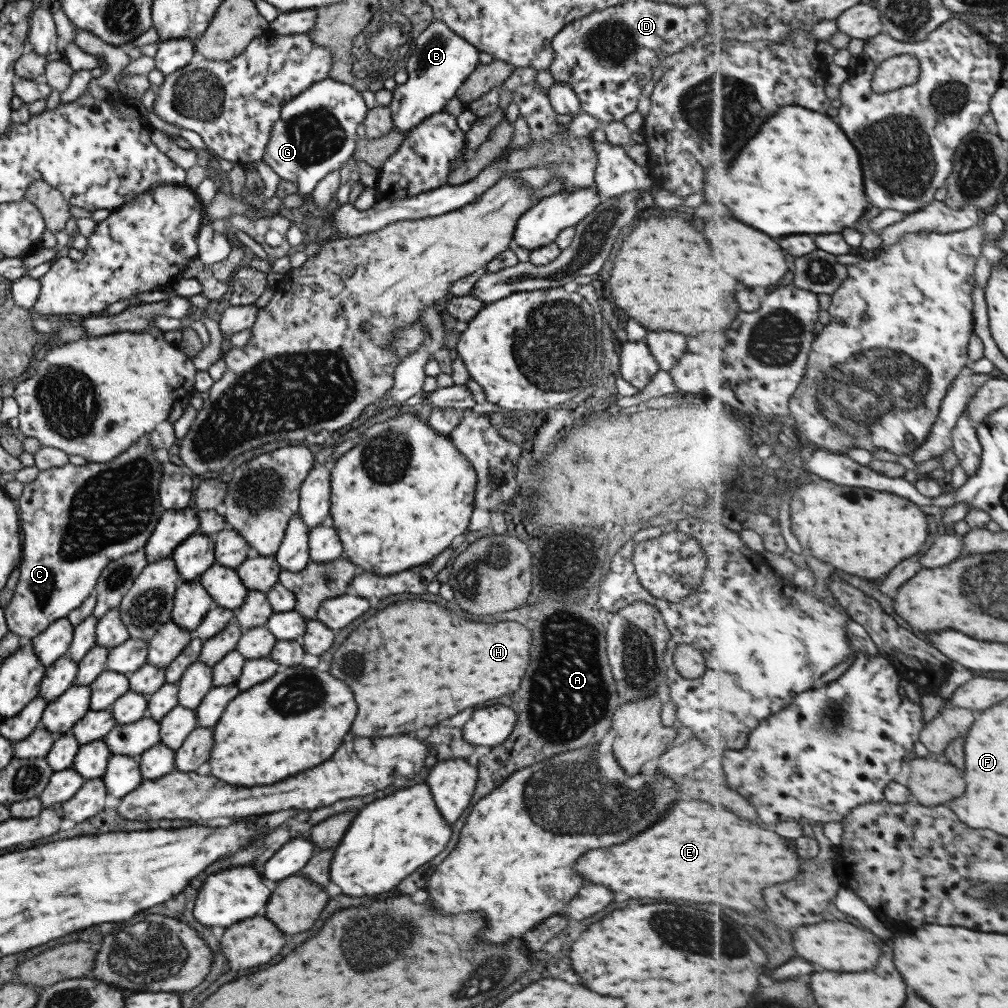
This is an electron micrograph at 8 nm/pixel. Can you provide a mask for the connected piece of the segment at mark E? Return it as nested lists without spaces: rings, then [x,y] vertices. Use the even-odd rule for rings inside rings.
[[[689,800],[689,802],[675,802],[675,804],[671,804],[671,808],[669,808],[655,824],[651,824],[651,826],[645,828],[643,832],[631,836],[631,840],[625,840],[625,844],[615,844],[613,848],[607,848],[607,850],[601,848],[601,850],[585,852],[585,854],[577,860],[575,872],[577,872],[585,882],[591,880],[591,884],[601,884],[601,886],[605,886],[607,890],[627,894],[629,898],[665,898],[665,900],[677,900],[671,901],[670,903],[691,907],[694,907],[693,902],[699,902],[699,904],[715,904],[715,906],[721,906],[721,904],[723,904],[723,906],[735,908],[735,910],[739,910],[739,912],[753,912],[753,910],[757,910],[757,908],[765,908],[765,902],[763,902],[763,888],[773,886],[773,884],[779,884],[779,882],[793,880],[795,875],[801,874],[801,856],[797,853],[797,848],[796,840],[779,836],[779,834],[773,831],[772,827],[767,827],[767,830],[765,830],[765,828],[757,826],[756,823],[753,824],[753,822],[747,822],[747,820],[739,818],[737,814],[733,814],[733,812],[729,812],[729,810],[725,810],[725,808],[723,808],[723,810],[721,810],[721,808],[711,810],[711,804]]]

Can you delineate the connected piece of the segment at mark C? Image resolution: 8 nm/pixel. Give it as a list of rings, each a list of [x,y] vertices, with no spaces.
[[[144,439],[137,440],[131,444],[127,450],[113,457],[109,462],[97,463],[86,461],[85,464],[75,466],[71,463],[65,463],[59,467],[53,467],[39,471],[35,480],[28,482],[22,486],[22,492],[19,498],[15,500],[16,510],[18,511],[18,519],[21,532],[23,532],[23,540],[21,540],[21,560],[19,560],[19,576],[18,581],[9,600],[9,604],[3,608],[4,620],[6,628],[9,632],[17,634],[19,637],[24,636],[33,639],[37,634],[45,631],[45,628],[55,620],[66,618],[67,614],[81,606],[81,603],[89,595],[93,594],[97,577],[101,570],[112,560],[117,560],[125,554],[135,552],[135,550],[145,546],[146,540],[153,532],[159,516],[163,514],[164,508],[160,505],[158,499],[158,486],[161,478],[161,462],[155,458],[155,449],[149,447]]]

